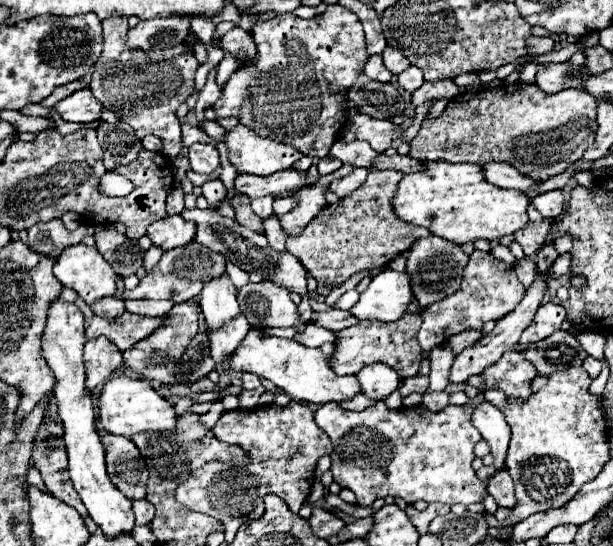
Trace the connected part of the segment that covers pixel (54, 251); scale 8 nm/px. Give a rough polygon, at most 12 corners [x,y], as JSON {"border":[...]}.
{"border":[[61,220],[27,232],[33,252],[57,258],[67,246],[93,235],[84,223],[69,232]]}

